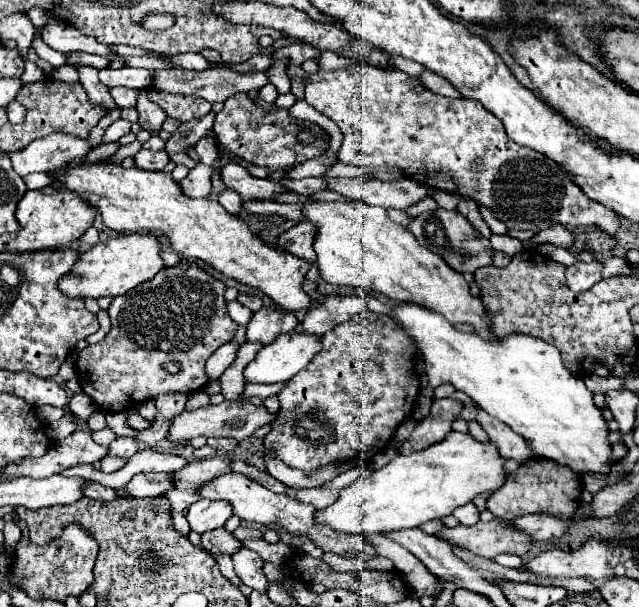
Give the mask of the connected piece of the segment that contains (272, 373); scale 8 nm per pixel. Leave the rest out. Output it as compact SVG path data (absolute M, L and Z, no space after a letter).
M292 330L280 334L272 344L264 346L258 356L248 364L244 376L248 382L272 384L288 382L322 350L322 340L316 334Z

